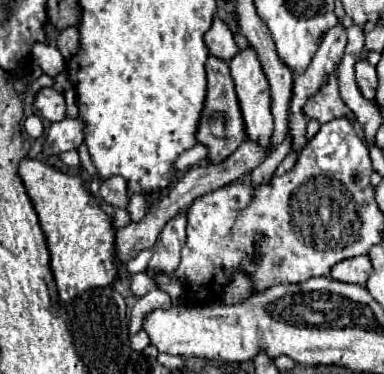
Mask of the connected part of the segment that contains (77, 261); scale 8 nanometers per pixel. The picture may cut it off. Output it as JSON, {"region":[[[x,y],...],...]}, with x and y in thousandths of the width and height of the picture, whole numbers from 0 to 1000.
{"region":[[[81,422],[55,428],[44,465],[96,561],[96,583],[128,663],[128,711],[148,759],[154,813],[190,802],[232,770],[289,759],[305,738],[294,647],[299,615],[284,578],[258,556],[247,524],[216,503],[216,481]]]}

